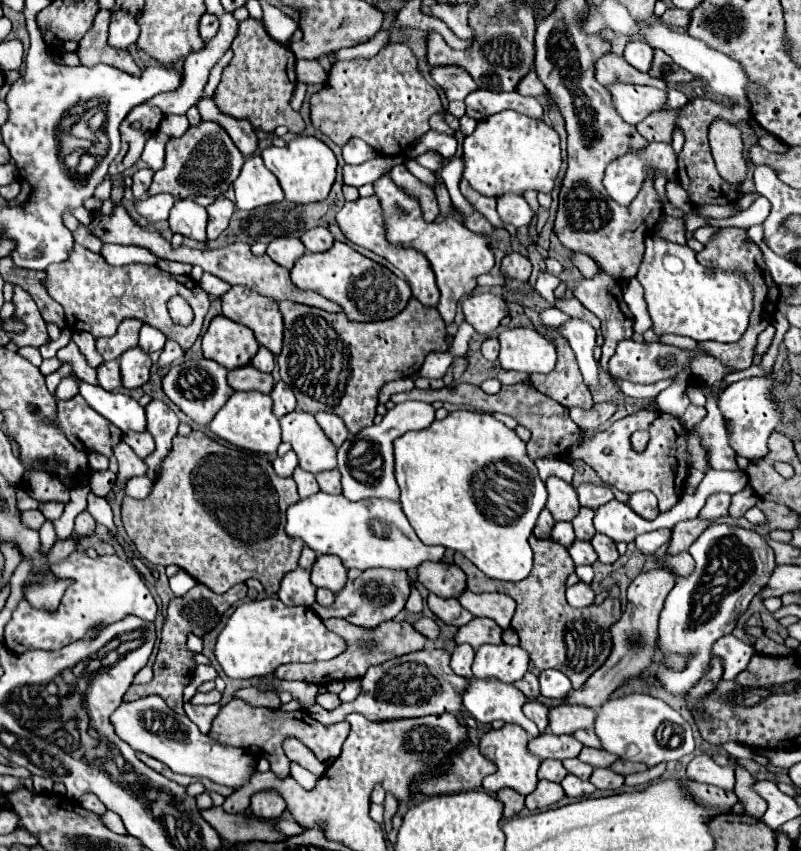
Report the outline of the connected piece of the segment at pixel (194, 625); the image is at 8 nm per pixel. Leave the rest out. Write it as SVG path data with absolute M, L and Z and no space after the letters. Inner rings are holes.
M196 584L190 592L186 592L180 598L174 598L174 602L170 602L168 606L168 616L162 628L162 640L160 640L160 650L156 654L156 662L154 662L154 678L148 684L140 684L140 686L130 686L130 690L124 694L124 702L134 702L136 698L146 698L148 694L160 694L160 698L164 698L164 702L178 714L184 714L182 708L182 692L184 688L190 684L192 672L196 668L194 660L192 660L192 652L188 652L186 648L186 636L188 630L194 632L196 636L206 634L208 630L212 630L220 616L238 600L246 598L246 584L236 584L232 586L228 592L224 594L216 594L212 592L208 586L204 584Z

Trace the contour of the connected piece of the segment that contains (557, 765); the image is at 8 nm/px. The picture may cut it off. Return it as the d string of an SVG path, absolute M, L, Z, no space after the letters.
M542 760L540 770L538 770L538 778L542 780L552 780L552 782L562 782L566 776L566 768L562 766L560 760Z

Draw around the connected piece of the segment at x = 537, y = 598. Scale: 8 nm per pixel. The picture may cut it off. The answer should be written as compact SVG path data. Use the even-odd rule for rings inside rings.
M530 538L534 550L534 568L528 578L520 582L500 582L482 574L468 558L460 552L454 554L454 564L464 570L468 576L468 590L472 592L504 592L516 600L516 612L512 618L512 630L520 636L520 648L528 652L530 660L538 670L556 668L564 672L572 688L580 688L606 660L612 648L610 624L616 622L622 614L618 598L606 598L600 606L572 608L564 596L564 582L572 574L572 558L564 546L554 540Z

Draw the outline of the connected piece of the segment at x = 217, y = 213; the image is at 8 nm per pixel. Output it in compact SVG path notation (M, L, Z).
M216 196L214 202L210 206L206 206L206 212L208 212L208 240L218 238L220 232L226 230L234 208L236 208L234 202L224 198L224 196Z

